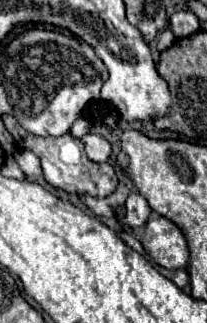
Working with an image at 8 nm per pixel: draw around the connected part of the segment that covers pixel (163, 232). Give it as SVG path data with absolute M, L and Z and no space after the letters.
M151 215L141 243L147 255L165 269L185 269L189 263L189 247L183 233L161 215Z

